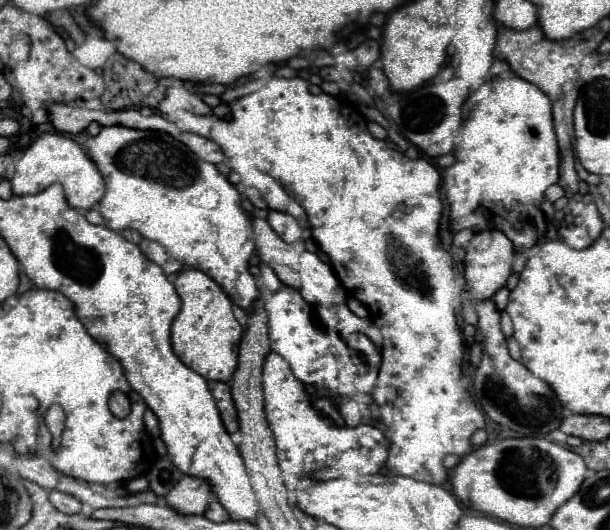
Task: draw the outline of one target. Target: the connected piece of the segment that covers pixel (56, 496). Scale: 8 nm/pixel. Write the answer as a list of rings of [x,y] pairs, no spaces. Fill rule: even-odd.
[[[50,491],[50,503],[62,513],[80,513],[82,511],[82,503],[76,497],[62,493],[62,491]]]

